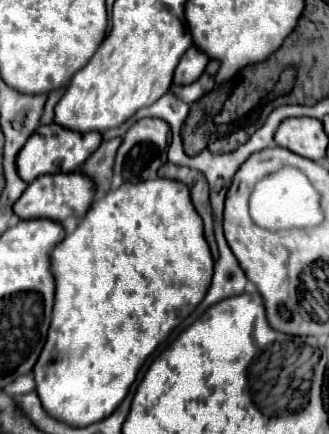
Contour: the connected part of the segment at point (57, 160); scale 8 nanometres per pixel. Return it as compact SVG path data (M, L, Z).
M57 123L41 125L33 137L25 143L21 153L17 155L17 171L23 181L31 183L33 179L47 175L47 173L67 173L67 171L79 171L81 165L89 159L89 155L99 147L101 133L89 131L89 133L77 133L71 129L65 129Z

